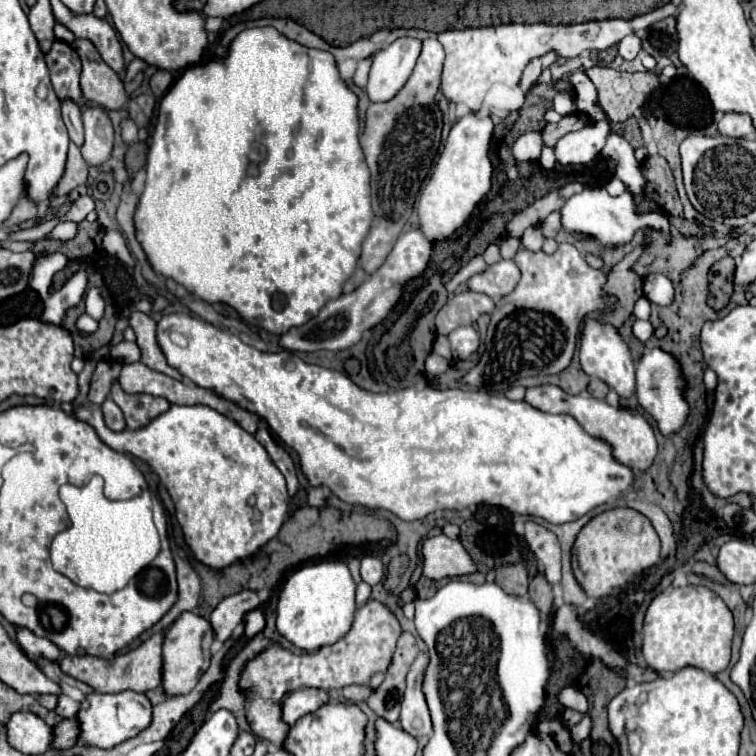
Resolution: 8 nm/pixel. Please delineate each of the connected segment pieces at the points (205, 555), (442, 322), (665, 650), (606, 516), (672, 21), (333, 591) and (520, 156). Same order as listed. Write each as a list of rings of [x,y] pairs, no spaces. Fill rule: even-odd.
[[[83,403],[73,411],[73,417],[81,419],[83,423],[91,425],[103,443],[107,443],[111,449],[121,453],[131,453],[151,465],[151,469],[159,475],[161,483],[177,493],[177,497],[171,497],[175,501],[175,517],[183,529],[185,541],[195,553],[195,557],[213,567],[221,569],[231,565],[233,561],[245,559],[253,555],[259,547],[263,547],[269,539],[273,539],[287,515],[289,509],[289,495],[285,487],[283,473],[273,465],[269,459],[265,447],[245,429],[237,425],[237,421],[231,421],[229,417],[221,415],[219,411],[207,407],[207,405],[171,405],[167,413],[161,413],[155,417],[149,425],[139,429],[123,429],[123,431],[111,431],[101,415],[99,405]]]
[[[475,291],[457,293],[437,313],[437,319],[435,319],[437,333],[449,335],[455,327],[473,325],[479,315],[491,313],[493,307],[495,307],[493,299],[487,297],[485,293],[475,293]]]
[[[687,585],[659,593],[647,613],[643,625],[643,657],[655,671],[679,671],[687,665],[719,673],[727,669],[731,659],[733,613],[723,599],[703,585]]]
[[[611,509],[611,511],[605,511],[605,513],[599,513],[597,517],[593,517],[583,529],[581,533],[577,535],[577,541],[575,541],[575,559],[573,559],[573,571],[575,571],[575,577],[577,581],[581,583],[581,587],[585,589],[585,593],[589,597],[605,597],[609,595],[613,589],[619,589],[623,587],[631,575],[643,571],[643,569],[649,569],[653,565],[659,563],[659,537],[651,525],[651,521],[647,517],[643,517],[639,511],[635,509]]]
[[[667,17],[661,19],[657,23],[653,23],[647,31],[647,35],[643,37],[643,49],[647,53],[651,53],[653,57],[661,57],[661,55],[673,55],[677,51],[677,19],[675,17]]]
[[[345,561],[303,565],[283,585],[277,605],[277,629],[303,651],[315,651],[343,639],[355,619],[355,581]]]
[[[531,131],[523,133],[515,143],[513,143],[513,157],[517,161],[529,161],[529,159],[539,159],[541,155],[541,133]]]

